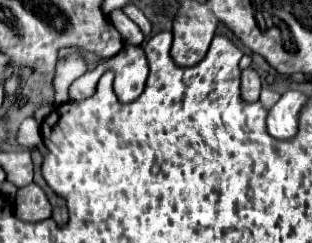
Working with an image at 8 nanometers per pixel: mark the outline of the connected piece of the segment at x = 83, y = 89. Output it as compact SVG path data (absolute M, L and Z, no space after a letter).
M102 60L94 70L88 70L84 76L76 78L76 80L70 84L70 88L68 88L68 98L70 98L72 102L76 102L76 100L84 100L84 98L92 96L94 90L96 90L98 80L100 80L100 76L102 76L102 72L108 70L108 68L114 68L114 62Z

